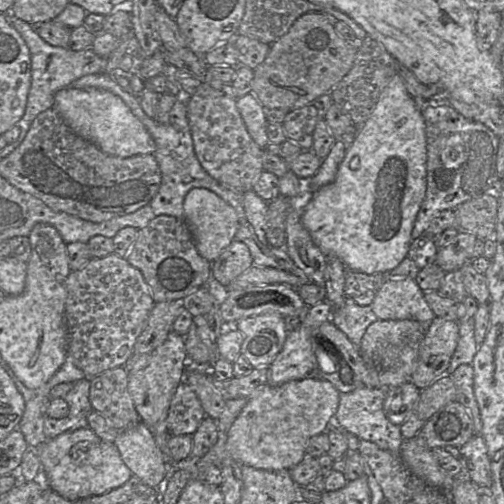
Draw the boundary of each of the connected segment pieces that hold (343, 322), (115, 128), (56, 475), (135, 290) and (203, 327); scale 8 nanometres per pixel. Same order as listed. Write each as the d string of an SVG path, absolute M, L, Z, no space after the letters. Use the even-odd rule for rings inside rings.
M346 297L342 307L333 308L330 317L330 321L345 333L359 350L366 329L377 320L378 317L373 312L371 305L360 306L350 297Z
M65 87L54 95L52 108L75 134L107 154L124 158L153 154L156 149L155 142L144 124L119 96L110 91L94 87Z
M89 427L64 432L39 446L29 448L38 448L46 486L71 502L105 494L122 486L133 475L123 462L115 443L101 439Z
M111 253L102 258L92 257L83 267L70 271L65 288L67 355L89 380L125 365L155 304L142 273L126 258Z
M205 316L193 317L192 324L185 335L184 343L186 355L196 365L211 365L218 357L216 342L211 341L211 333L212 330Z

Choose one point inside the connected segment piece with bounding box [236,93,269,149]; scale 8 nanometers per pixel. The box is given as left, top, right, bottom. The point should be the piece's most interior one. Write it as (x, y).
(252, 112)

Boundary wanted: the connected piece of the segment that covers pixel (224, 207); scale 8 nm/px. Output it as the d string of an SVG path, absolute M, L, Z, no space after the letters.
M193 188L187 193L184 199L184 219L198 253L211 264L234 240L239 227L239 218L235 209L205 188Z

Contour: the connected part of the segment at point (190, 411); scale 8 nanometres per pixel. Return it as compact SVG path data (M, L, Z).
M182 381L178 385L169 406L166 419L169 433L172 436L193 435L205 415L195 391Z

